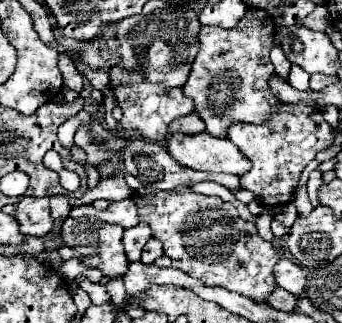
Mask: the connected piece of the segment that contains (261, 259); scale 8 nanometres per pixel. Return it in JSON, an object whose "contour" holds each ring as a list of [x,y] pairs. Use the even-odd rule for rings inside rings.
{"contour":[[[177,186],[167,192],[141,188],[131,198],[139,208],[139,220],[147,222],[153,238],[161,240],[165,254],[173,260],[173,268],[199,278],[207,286],[221,286],[259,304],[267,302],[277,288],[273,266],[279,262],[279,254],[271,242],[265,242],[257,234],[255,224],[237,216],[233,204],[217,196],[195,194],[187,186]]]}

